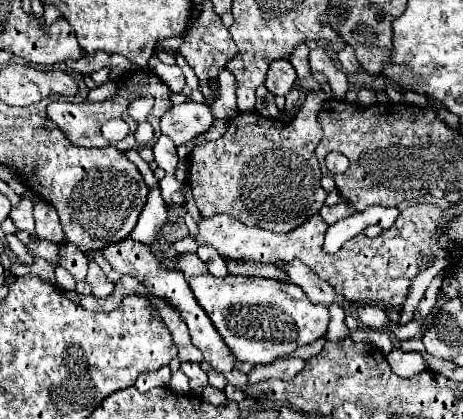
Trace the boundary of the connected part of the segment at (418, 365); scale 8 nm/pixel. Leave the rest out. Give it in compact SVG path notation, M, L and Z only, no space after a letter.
M393 349L389 355L387 355L387 361L391 365L391 369L399 375L399 377L413 377L421 371L427 369L427 363L423 359L421 353L405 353L401 349Z

